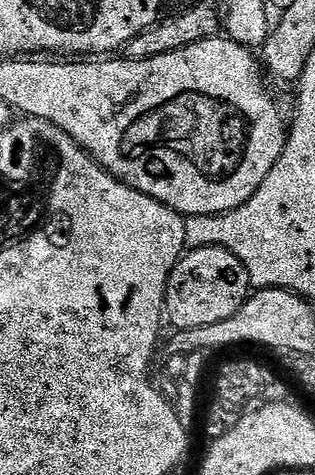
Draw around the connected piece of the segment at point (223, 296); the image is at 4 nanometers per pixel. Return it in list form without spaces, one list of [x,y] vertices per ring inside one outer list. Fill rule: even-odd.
[[[207,245],[185,252],[168,276],[164,296],[167,320],[172,320],[173,330],[222,323],[242,308],[250,296],[251,285],[252,280],[242,259],[222,246]]]

